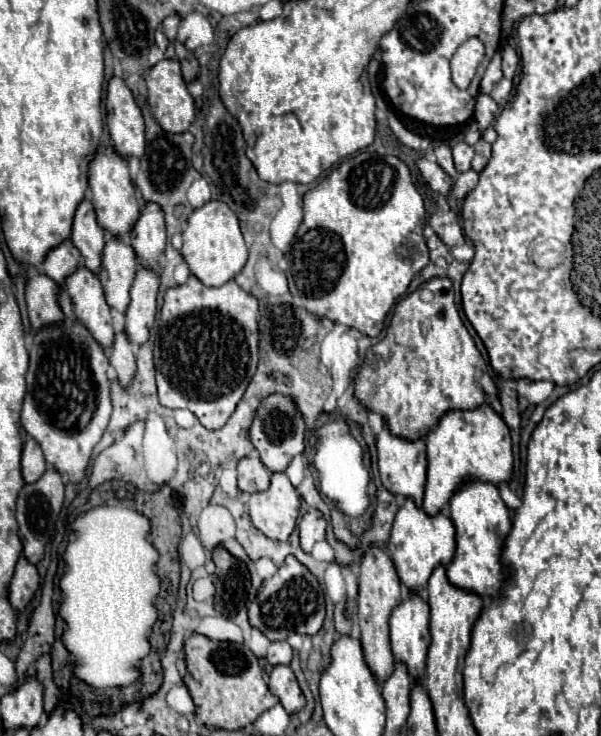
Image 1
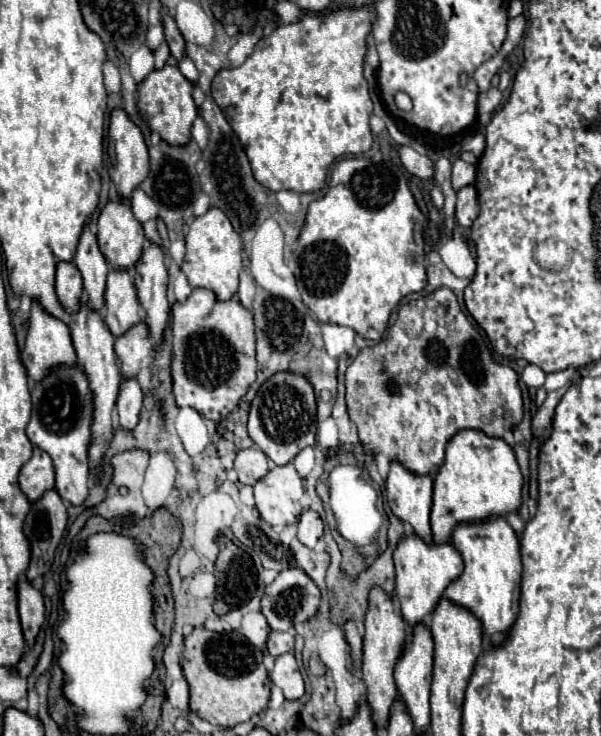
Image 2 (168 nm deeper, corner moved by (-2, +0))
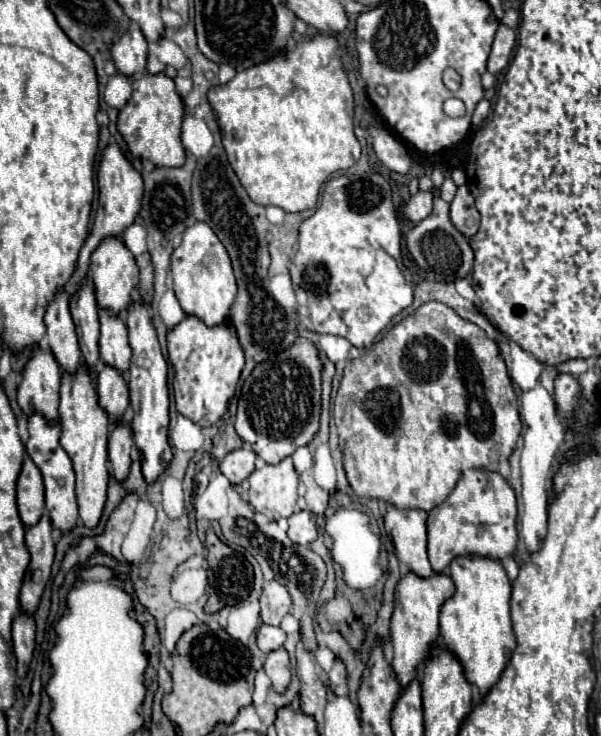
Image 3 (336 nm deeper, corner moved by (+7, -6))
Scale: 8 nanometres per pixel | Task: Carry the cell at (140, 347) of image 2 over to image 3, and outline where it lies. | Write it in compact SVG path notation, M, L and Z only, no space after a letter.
M104 366L104 370L98 374L98 402L100 406L110 414L110 418L116 422L120 420L128 410L128 382L126 376L120 376L116 368Z

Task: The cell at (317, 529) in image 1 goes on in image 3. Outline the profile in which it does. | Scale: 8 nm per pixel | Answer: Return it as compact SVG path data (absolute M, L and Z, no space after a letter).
M300 510L296 514L292 514L288 518L288 538L294 542L294 544L300 544L300 546L308 546L310 542L316 540L316 520L314 520L314 514L312 512L306 512L306 510Z

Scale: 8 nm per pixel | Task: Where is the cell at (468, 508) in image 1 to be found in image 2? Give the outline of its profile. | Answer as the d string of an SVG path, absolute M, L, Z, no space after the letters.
M489 518L485 522L461 524L453 532L453 546L463 556L463 574L449 584L445 596L467 608L483 626L483 632L491 646L505 642L505 634L519 614L519 584L521 584L521 554L519 538L511 530L505 518Z

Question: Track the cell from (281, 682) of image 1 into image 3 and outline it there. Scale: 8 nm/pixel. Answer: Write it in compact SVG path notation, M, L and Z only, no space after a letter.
M284 648L276 650L276 652L270 652L268 658L266 658L266 664L264 664L264 670L268 674L268 678L272 680L272 688L276 692L284 692L290 684L290 660L288 660L288 652Z

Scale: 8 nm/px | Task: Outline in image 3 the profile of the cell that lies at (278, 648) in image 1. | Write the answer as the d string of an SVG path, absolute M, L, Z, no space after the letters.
M262 624L258 630L258 648L266 654L274 652L276 648L282 648L284 640L286 640L286 634L278 626Z

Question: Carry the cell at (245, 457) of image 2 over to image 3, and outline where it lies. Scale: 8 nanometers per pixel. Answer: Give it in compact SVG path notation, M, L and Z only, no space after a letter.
M238 448L220 462L220 472L230 480L230 484L242 484L254 472L254 462L256 454L250 448Z

